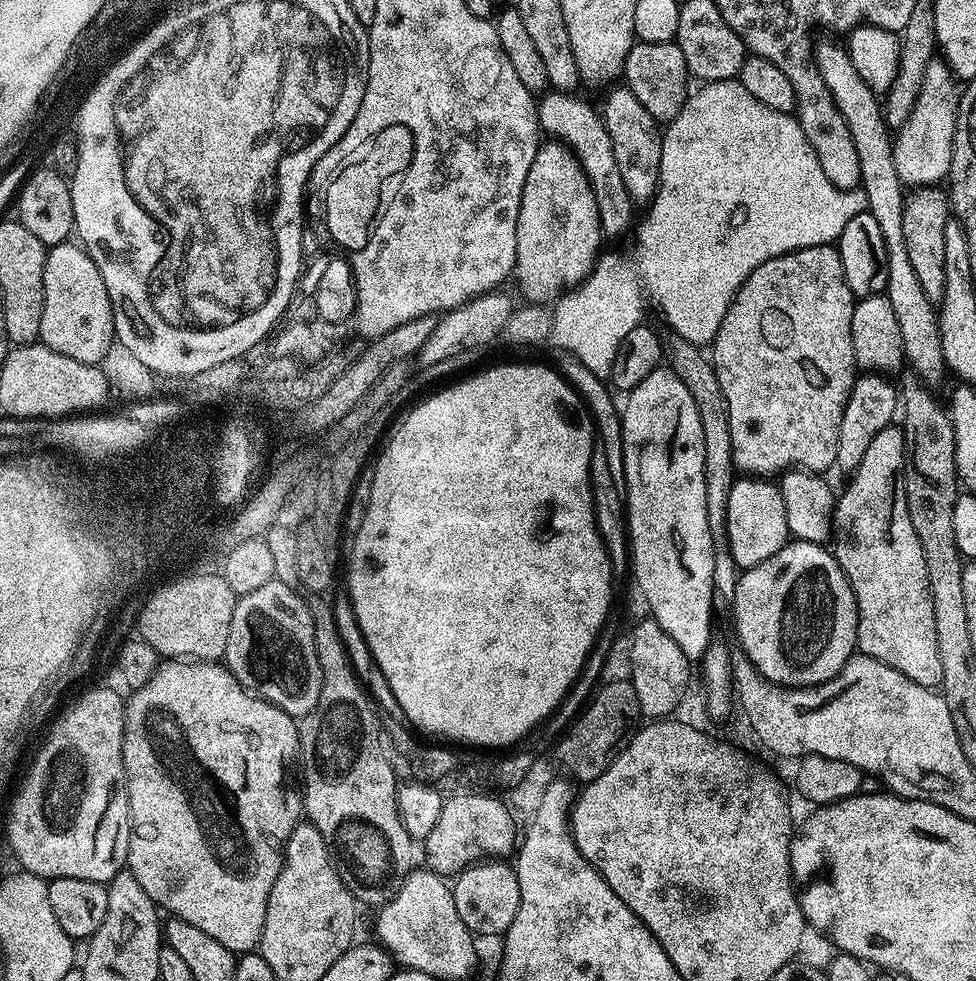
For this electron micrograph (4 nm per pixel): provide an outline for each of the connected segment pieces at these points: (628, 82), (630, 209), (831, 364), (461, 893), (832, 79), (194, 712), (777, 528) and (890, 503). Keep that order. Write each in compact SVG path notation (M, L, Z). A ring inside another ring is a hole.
M636 42L630 54L626 54L623 83L650 110L650 114L658 122L667 122L682 110L682 106L690 95L688 80L690 73L686 66L686 58L682 58L682 50L675 42Z
M548 90L539 97L536 113L540 119L540 131L548 132L553 141L559 142L576 156L594 192L598 207L600 231L605 236L620 236L631 231L636 213L635 203L626 190L622 174L615 163L614 150L599 111L591 108L580 94Z
M832 244L799 248L796 252L787 252L785 256L770 258L770 262L762 262L762 266L758 266L758 270L754 270L754 274L746 278L746 282L730 302L726 318L722 318L722 326L710 345L710 361L717 374L718 383L722 386L722 395L726 398L729 411L730 442L733 443L732 460L741 471L744 469L752 470L754 472L751 473L754 474L772 474L768 472L779 473L791 466L803 466L807 471L820 474L825 471L823 468L836 464L838 430L842 426L842 414L846 410L848 395L858 375L850 334L850 322L855 309L854 297L842 270L839 247Z
M488 858L483 862L471 863L455 877L451 885L454 906L458 906L458 918L462 918L468 931L477 937L503 937L510 922L514 922L514 914L518 914L520 891L516 869L511 863L503 862L500 858Z
M832 40L815 41L814 63L820 71L822 82L826 82L826 90L830 90L836 109L840 111L850 130L850 138L858 154L860 184L866 194L867 211L872 213L874 222L878 222L878 230L882 230L888 271L886 295L890 306L894 306L894 315L898 317L898 330L902 330L905 359L910 364L912 361L911 367L921 374L944 372L946 365L942 354L938 310L932 305L930 298L926 298L922 285L918 283L918 277L910 263L910 254L906 250L906 234L902 231L906 185L898 178L898 170L894 170L894 140L884 121L881 101L877 93L872 92L866 82L862 82L858 70L854 70L854 62L850 62L847 47L840 45L839 48Z
M169 659L156 669L154 678L142 688L135 689L126 700L124 709L124 769L128 779L128 810L132 817L132 841L128 844L127 871L138 878L138 886L156 903L157 909L171 914L190 926L198 926L202 934L210 934L233 954L253 951L259 945L266 918L266 902L270 890L284 865L284 847L296 824L302 820L302 792L298 780L292 777L292 763L298 760L300 734L293 717L281 708L253 696L220 662L181 662Z
M736 478L729 492L729 504L726 506L726 530L728 531L730 552L733 554L734 562L740 570L753 568L774 554L782 550L784 544L789 543L790 533L786 520L786 506L782 504L782 494L779 483L770 481L768 478L750 478L754 480L742 480Z
M889 426L883 428L870 442L866 454L862 454L862 462L851 473L852 481L836 497L836 509L832 511L832 530L830 537L830 551L836 557L838 566L844 572L848 585L852 587L852 593L856 599L856 647L861 653L886 666L893 667L906 678L912 679L919 686L939 689L943 685L942 658L938 652L938 630L934 628L934 602L930 594L930 578L926 572L926 554L922 550L922 542L918 542L918 534L914 534L914 526L910 522L910 510L906 506L906 490L904 489L904 430L900 426Z

